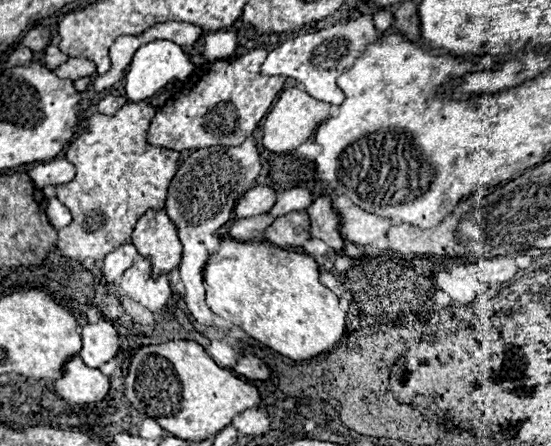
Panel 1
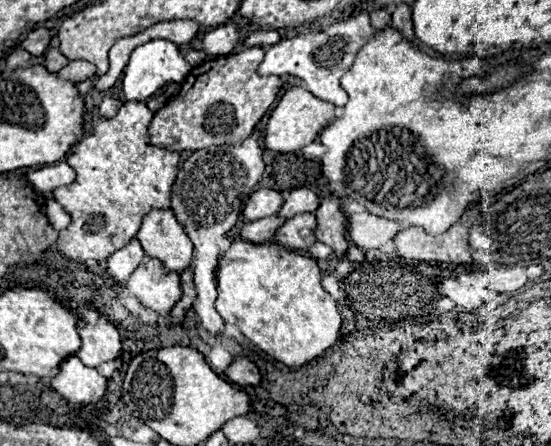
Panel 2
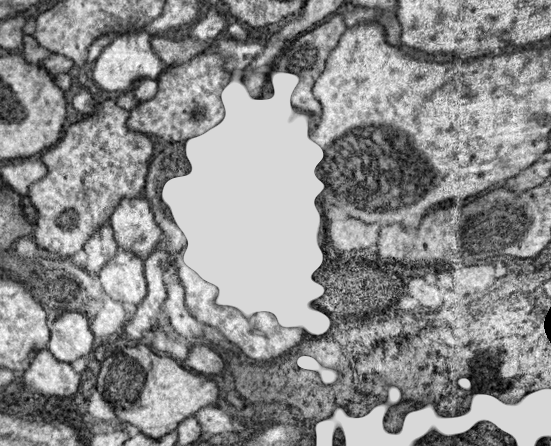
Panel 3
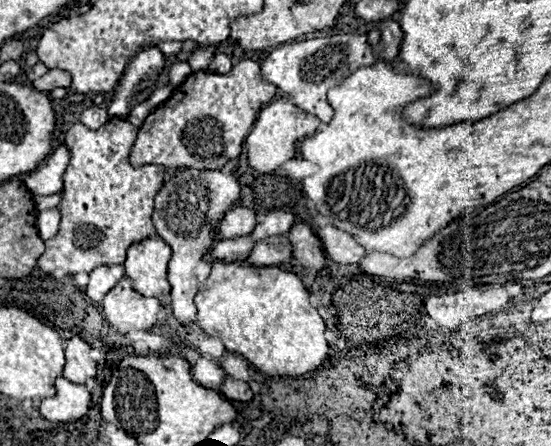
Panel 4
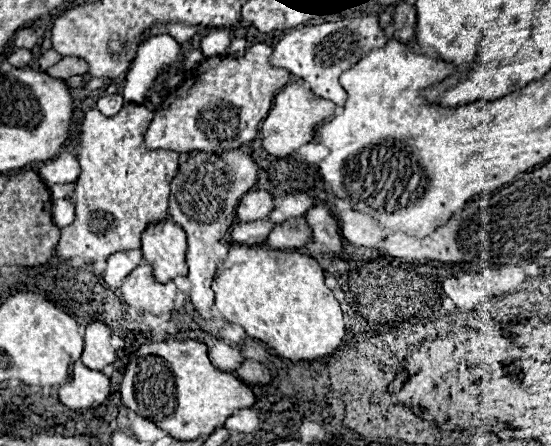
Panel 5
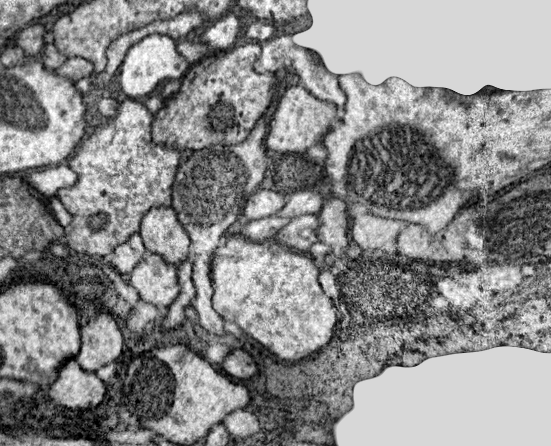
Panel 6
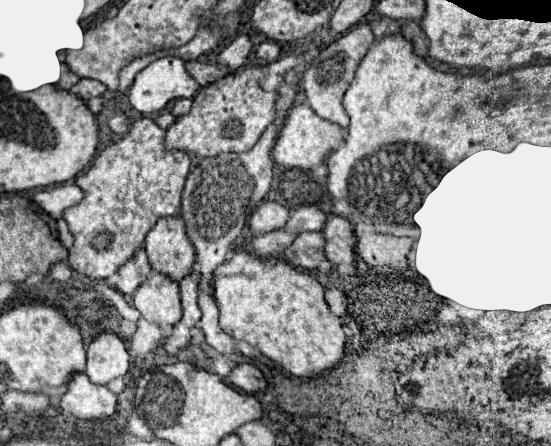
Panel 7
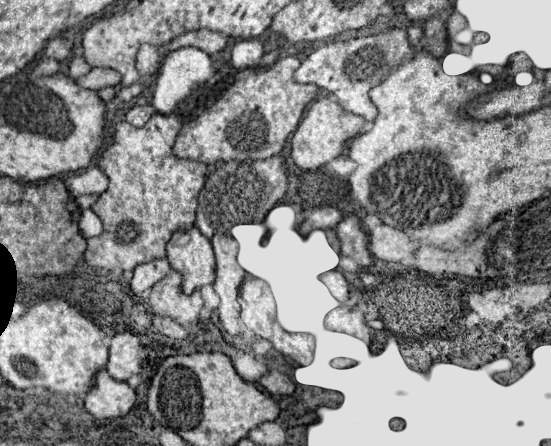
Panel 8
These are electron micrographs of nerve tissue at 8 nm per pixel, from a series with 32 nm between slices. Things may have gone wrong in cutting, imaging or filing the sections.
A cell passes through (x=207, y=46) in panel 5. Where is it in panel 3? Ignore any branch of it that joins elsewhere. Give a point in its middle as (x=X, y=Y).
(x=206, y=32)

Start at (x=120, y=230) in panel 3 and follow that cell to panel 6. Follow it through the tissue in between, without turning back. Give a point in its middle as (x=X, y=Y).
(x=162, y=233)

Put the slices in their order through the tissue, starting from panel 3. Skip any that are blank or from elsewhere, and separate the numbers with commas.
3, 7, 6, 2, 1, 8, 5, 4

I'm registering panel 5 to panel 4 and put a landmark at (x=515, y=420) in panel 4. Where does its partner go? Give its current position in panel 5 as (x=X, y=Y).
(x=535, y=400)

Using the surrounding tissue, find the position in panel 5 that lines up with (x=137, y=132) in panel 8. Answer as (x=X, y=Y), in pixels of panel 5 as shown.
(x=108, y=122)

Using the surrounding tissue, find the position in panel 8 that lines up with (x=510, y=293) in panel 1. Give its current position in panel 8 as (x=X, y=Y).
(x=541, y=315)

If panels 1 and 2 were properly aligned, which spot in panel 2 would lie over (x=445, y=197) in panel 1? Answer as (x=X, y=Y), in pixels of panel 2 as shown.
(x=452, y=202)

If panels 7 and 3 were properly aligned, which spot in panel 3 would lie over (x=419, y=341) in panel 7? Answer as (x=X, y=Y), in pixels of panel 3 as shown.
(x=380, y=329)

